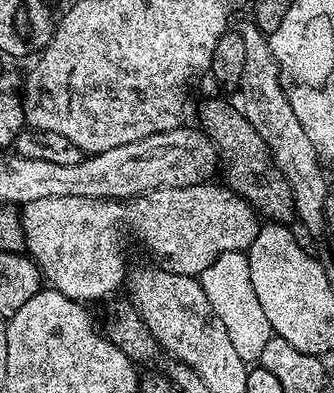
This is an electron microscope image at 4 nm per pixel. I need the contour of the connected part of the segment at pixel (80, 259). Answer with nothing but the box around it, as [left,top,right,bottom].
[21,182,261,302]

